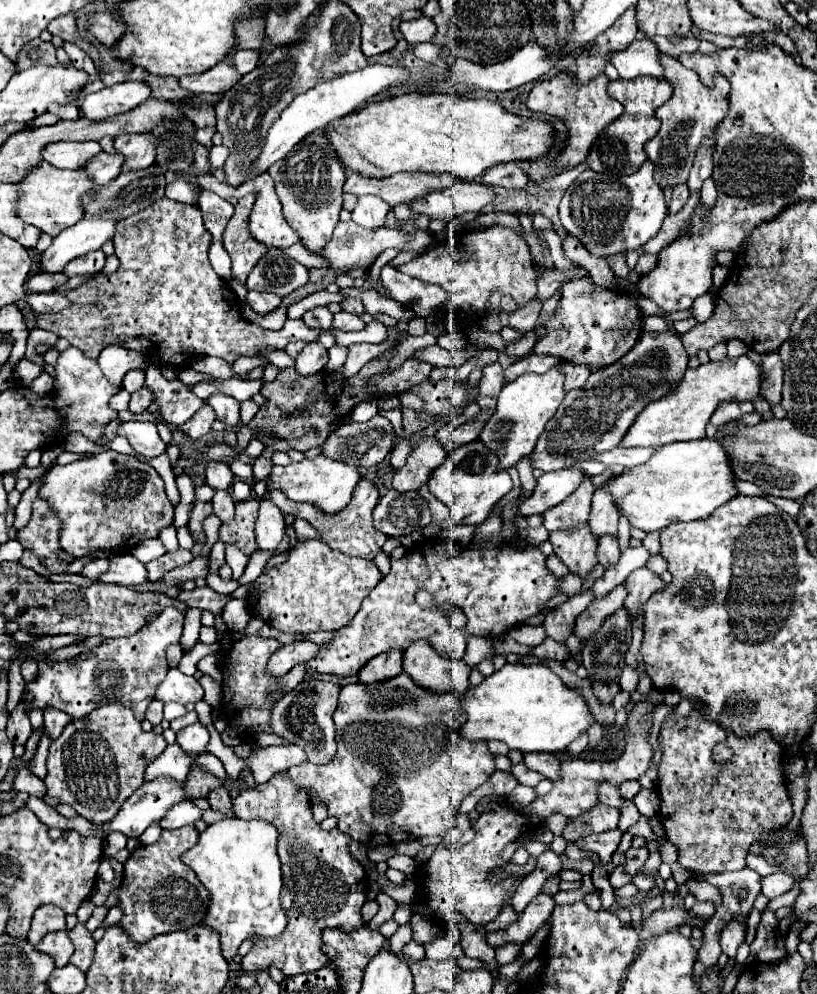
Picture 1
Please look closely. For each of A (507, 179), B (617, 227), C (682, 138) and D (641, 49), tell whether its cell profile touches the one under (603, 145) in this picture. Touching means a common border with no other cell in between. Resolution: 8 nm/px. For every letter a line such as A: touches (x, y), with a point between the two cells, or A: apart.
A: apart
B: touches (618, 174)
C: touches (657, 117)
D: touches (642, 76)

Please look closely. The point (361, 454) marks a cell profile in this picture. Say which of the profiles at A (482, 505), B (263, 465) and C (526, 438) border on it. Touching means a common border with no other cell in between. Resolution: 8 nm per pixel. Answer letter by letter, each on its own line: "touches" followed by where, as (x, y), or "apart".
A: apart
B: apart
C: apart

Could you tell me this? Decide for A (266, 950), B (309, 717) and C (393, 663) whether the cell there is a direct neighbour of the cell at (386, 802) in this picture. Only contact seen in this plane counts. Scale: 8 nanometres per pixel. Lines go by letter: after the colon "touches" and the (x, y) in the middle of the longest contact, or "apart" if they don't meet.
A: touches (300, 786)
B: touches (334, 735)
C: touches (379, 682)

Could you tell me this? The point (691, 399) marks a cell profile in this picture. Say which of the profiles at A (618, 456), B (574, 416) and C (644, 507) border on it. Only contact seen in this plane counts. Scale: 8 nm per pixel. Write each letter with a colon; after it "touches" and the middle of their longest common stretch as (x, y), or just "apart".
A: touches (636, 446)
B: touches (640, 411)
C: touches (680, 441)

